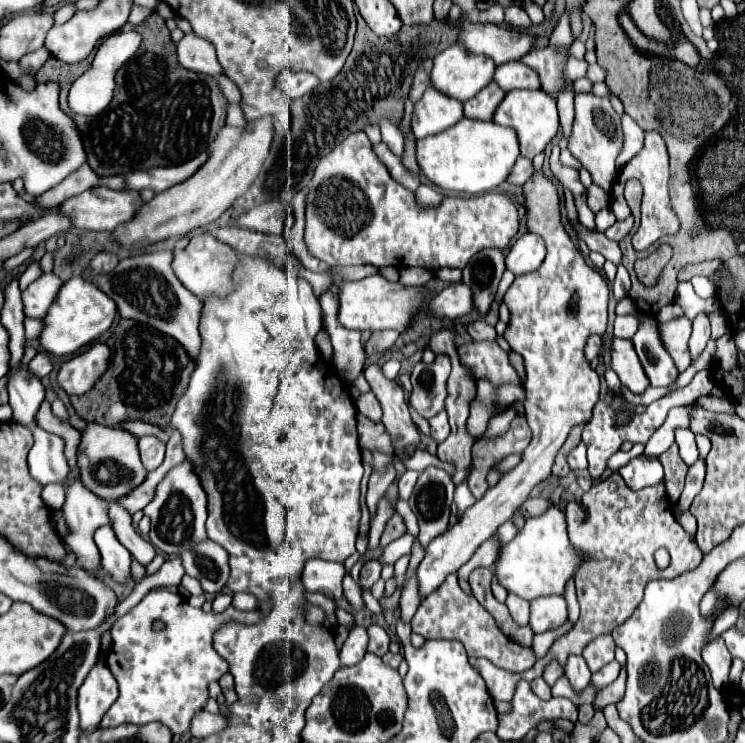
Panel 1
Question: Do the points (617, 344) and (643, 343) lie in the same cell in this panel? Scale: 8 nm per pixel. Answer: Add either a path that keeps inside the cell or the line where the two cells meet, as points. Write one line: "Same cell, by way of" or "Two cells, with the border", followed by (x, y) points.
Two cells, with the border (631, 339), (637, 357), (640, 359), (640, 364), (644, 369), (645, 375), (648, 377), (649, 386)

